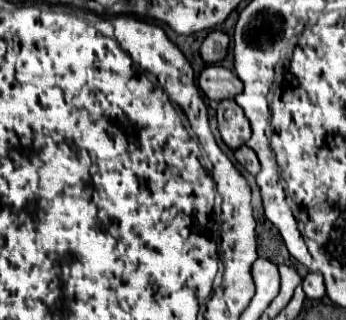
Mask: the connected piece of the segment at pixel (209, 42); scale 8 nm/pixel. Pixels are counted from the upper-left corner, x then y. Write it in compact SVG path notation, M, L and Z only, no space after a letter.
M212 31L202 47L200 47L200 55L206 63L220 63L228 53L228 35L222 31Z

